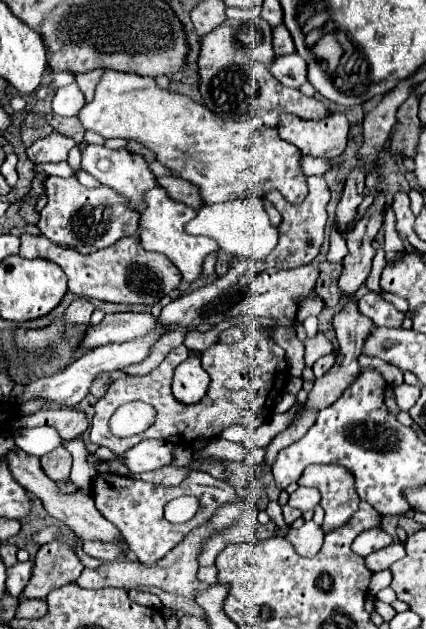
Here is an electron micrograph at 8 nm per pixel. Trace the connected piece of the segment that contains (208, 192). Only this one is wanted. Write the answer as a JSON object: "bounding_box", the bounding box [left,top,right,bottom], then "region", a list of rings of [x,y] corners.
{"bounding_box":[78,68,308,204],"region":[[[106,68],[96,87],[94,100],[80,110],[78,120],[84,126],[84,130],[92,130],[104,138],[130,138],[142,142],[156,154],[156,158],[166,168],[174,172],[174,176],[196,184],[206,204],[226,202],[232,198],[250,198],[250,196],[264,198],[272,188],[280,190],[288,202],[296,204],[304,200],[308,192],[308,188],[304,186],[304,174],[300,172],[298,166],[300,150],[290,142],[282,140],[276,128],[258,126],[250,120],[224,122],[206,106],[200,106],[182,94],[170,94],[168,90],[158,88],[156,80],[148,76],[116,72]]]}

